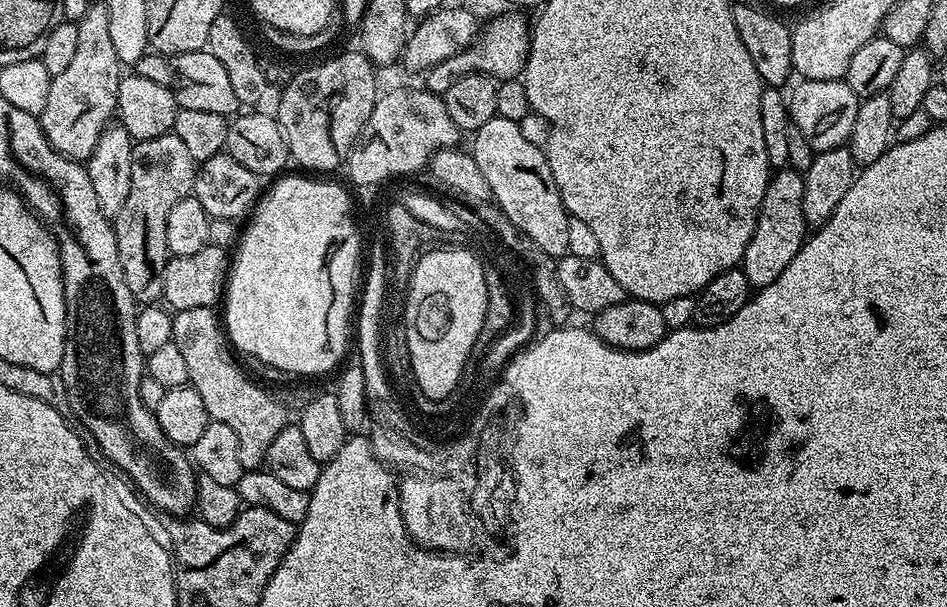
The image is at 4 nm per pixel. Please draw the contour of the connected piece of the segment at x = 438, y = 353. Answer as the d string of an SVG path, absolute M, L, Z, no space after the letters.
M436 248L433 252L428 250L416 260L410 273L410 280L412 280L412 285L408 288L408 305L403 306L402 315L404 317L404 335L408 339L409 362L413 370L413 376L426 398L432 400L446 399L448 395L457 391L457 388L465 379L466 369L473 359L474 342L478 342L478 330L482 330L482 318L486 318L486 278L484 277L481 257L476 252L475 254L472 253L468 248Z

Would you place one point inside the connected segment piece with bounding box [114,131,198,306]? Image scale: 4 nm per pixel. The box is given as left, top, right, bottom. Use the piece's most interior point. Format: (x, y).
(162, 172)

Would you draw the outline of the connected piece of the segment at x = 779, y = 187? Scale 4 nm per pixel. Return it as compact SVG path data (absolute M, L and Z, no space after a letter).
M779 169L769 179L762 206L759 208L754 234L751 235L740 263L749 287L759 290L780 278L804 244L808 225L805 222L805 211L802 210L803 193L803 175L792 169Z

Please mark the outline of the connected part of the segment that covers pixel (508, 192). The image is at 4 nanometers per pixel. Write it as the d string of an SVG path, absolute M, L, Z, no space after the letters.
M498 115L490 118L490 122L471 137L472 157L486 182L490 182L492 200L506 219L546 256L567 256L572 244L572 232L568 229L570 217L558 194L554 174L550 174L548 157L545 149L541 145L539 148L520 128L523 127L510 118Z

